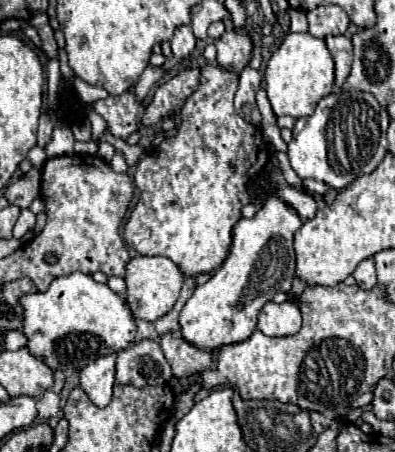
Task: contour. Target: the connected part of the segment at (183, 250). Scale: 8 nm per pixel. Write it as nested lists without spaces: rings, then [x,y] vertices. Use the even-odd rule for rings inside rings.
[[[206,64],[202,68],[202,76],[196,92],[188,98],[188,102],[180,112],[182,122],[176,134],[166,138],[156,148],[156,152],[148,154],[136,166],[134,184],[140,190],[140,198],[124,226],[124,240],[130,248],[140,252],[142,256],[170,258],[184,276],[212,274],[226,260],[232,244],[232,226],[240,220],[240,208],[248,204],[246,182],[252,174],[260,172],[270,158],[260,128],[248,124],[234,110],[236,88],[238,88],[236,72]],[[162,178],[172,178],[170,190],[162,184]]]

